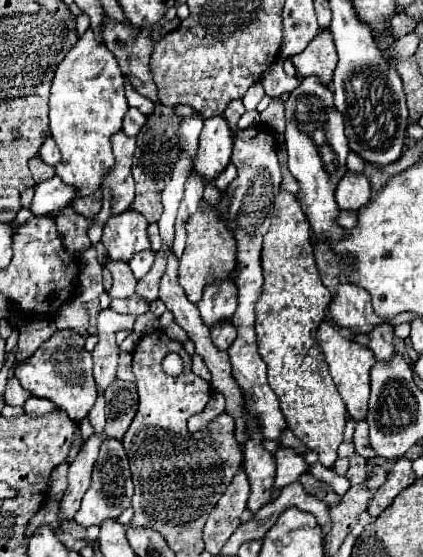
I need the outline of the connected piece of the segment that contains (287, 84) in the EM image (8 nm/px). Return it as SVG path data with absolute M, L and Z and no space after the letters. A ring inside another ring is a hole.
M275 60L275 64L271 64L271 68L267 68L267 72L263 72L261 80L265 86L265 94L269 98L279 98L285 92L293 92L299 86L299 78L295 76L287 76L283 72L283 62Z

